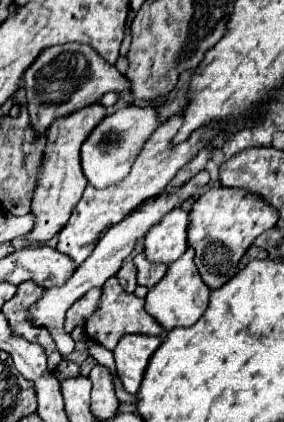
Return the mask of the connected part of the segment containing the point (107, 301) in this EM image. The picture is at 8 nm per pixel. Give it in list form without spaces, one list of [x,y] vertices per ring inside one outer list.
[[[111,277],[105,283],[105,287],[101,289],[101,301],[99,301],[97,311],[85,323],[85,335],[91,341],[95,341],[95,343],[103,345],[105,349],[113,351],[115,345],[119,343],[121,335],[127,335],[127,333],[145,333],[145,335],[159,335],[159,337],[165,335],[161,325],[157,321],[153,321],[151,315],[143,309],[143,299],[125,293],[123,287],[119,285],[117,277]]]

